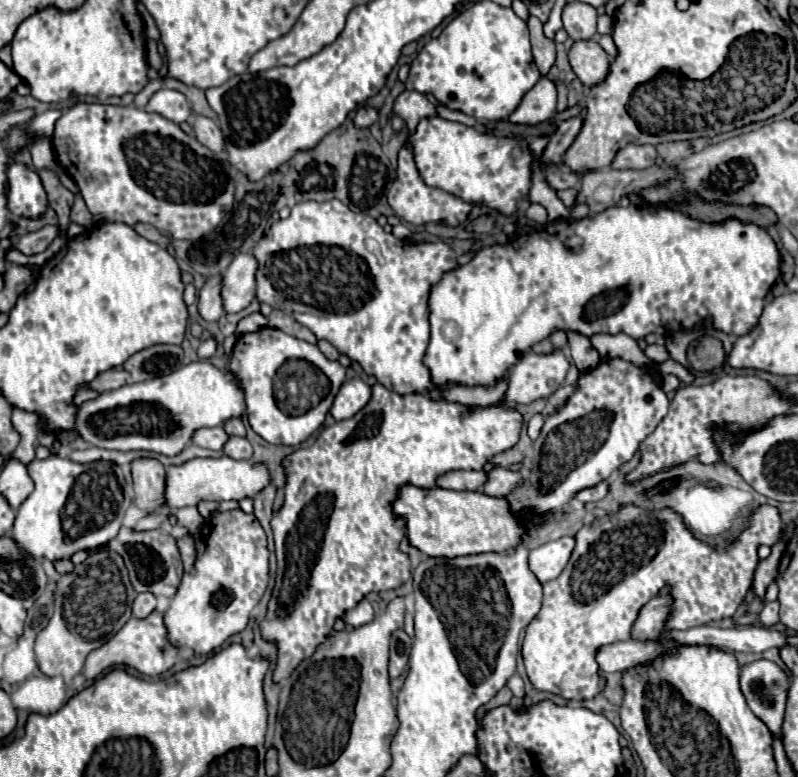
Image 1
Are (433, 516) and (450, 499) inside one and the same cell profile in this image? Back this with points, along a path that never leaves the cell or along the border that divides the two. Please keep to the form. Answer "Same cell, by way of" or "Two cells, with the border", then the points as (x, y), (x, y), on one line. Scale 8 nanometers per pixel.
Same cell, by way of (443, 510)

